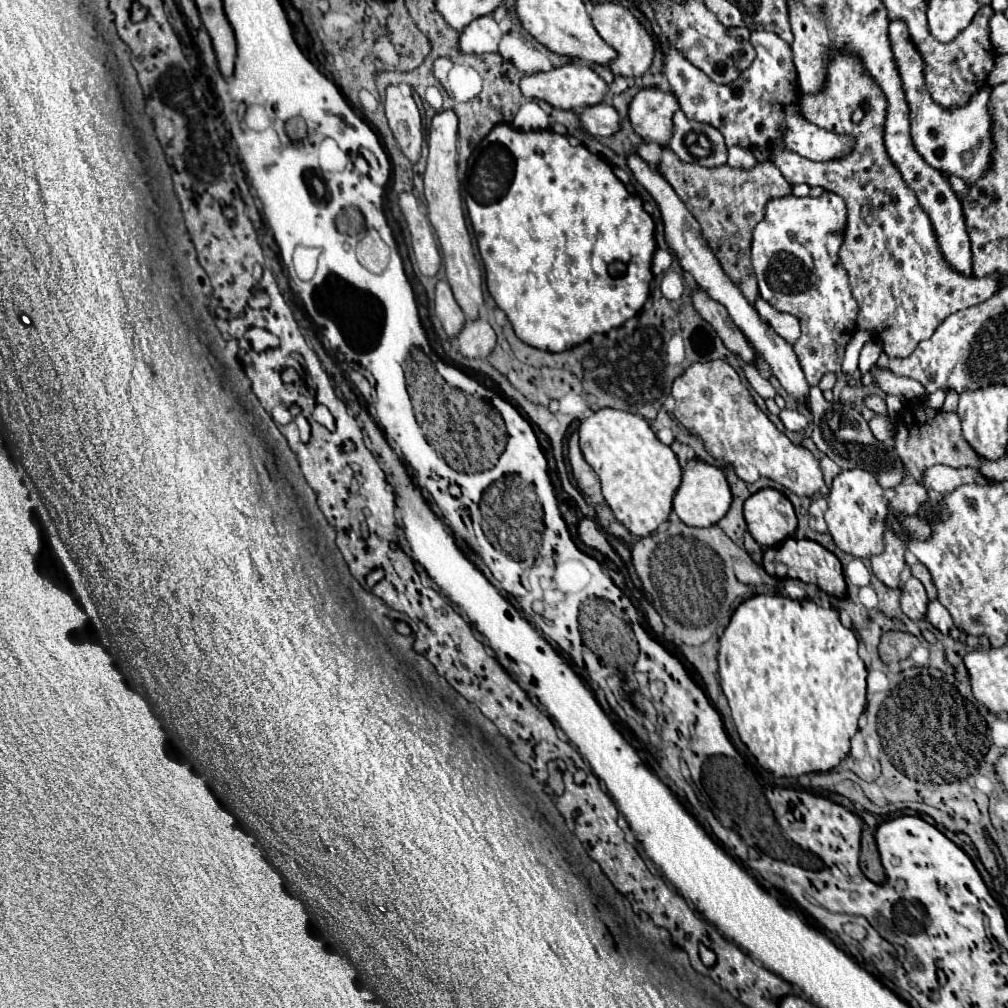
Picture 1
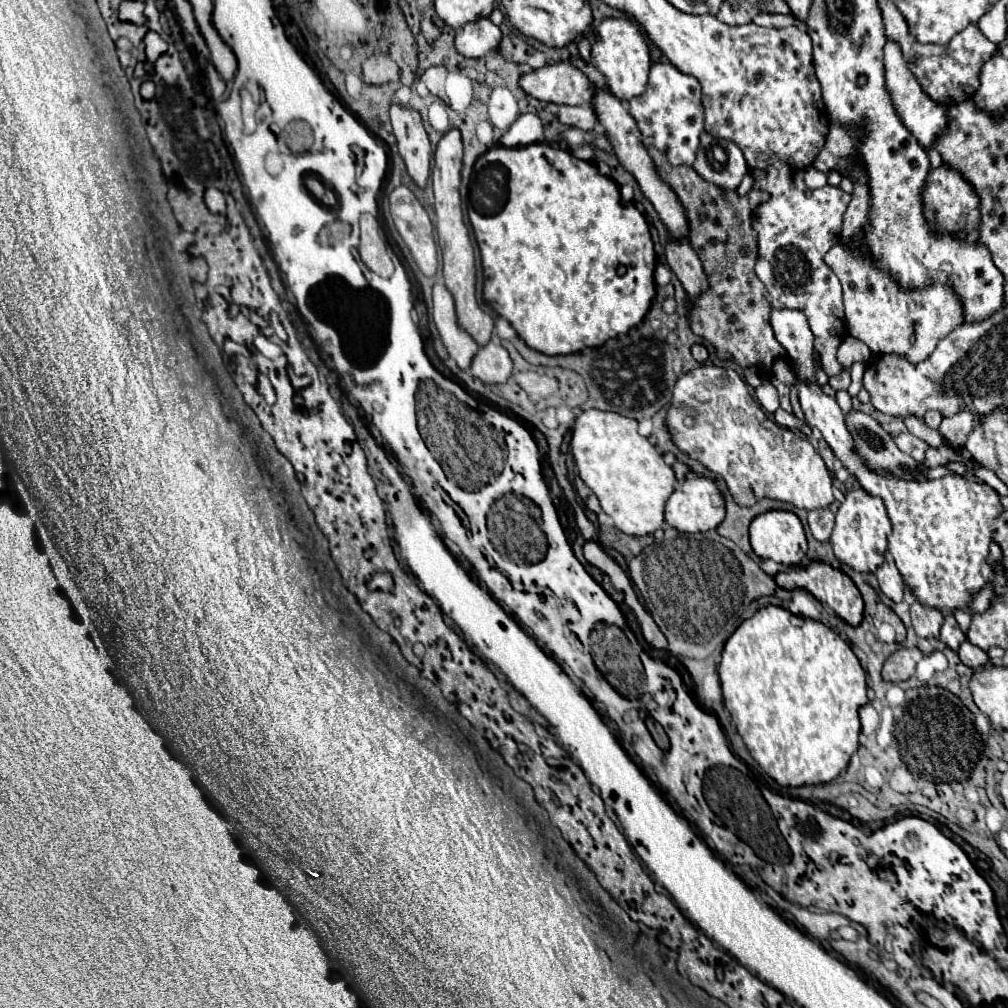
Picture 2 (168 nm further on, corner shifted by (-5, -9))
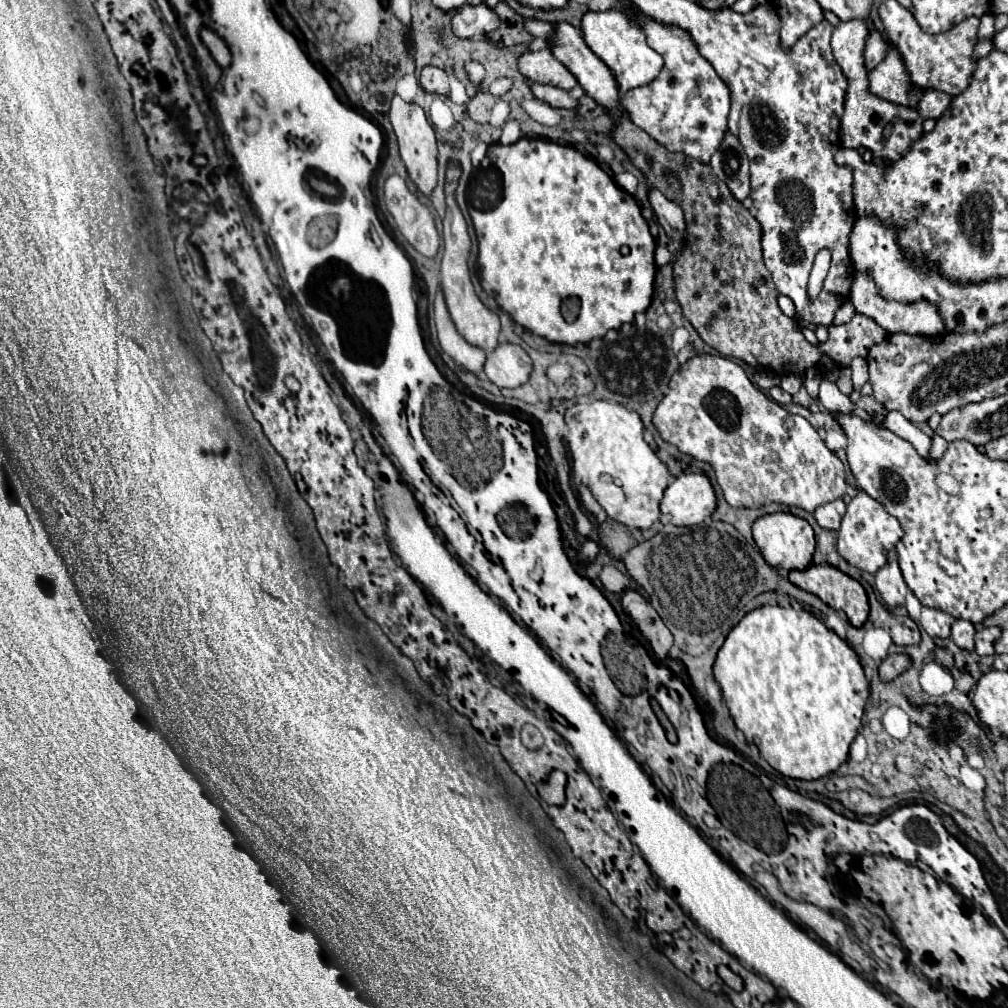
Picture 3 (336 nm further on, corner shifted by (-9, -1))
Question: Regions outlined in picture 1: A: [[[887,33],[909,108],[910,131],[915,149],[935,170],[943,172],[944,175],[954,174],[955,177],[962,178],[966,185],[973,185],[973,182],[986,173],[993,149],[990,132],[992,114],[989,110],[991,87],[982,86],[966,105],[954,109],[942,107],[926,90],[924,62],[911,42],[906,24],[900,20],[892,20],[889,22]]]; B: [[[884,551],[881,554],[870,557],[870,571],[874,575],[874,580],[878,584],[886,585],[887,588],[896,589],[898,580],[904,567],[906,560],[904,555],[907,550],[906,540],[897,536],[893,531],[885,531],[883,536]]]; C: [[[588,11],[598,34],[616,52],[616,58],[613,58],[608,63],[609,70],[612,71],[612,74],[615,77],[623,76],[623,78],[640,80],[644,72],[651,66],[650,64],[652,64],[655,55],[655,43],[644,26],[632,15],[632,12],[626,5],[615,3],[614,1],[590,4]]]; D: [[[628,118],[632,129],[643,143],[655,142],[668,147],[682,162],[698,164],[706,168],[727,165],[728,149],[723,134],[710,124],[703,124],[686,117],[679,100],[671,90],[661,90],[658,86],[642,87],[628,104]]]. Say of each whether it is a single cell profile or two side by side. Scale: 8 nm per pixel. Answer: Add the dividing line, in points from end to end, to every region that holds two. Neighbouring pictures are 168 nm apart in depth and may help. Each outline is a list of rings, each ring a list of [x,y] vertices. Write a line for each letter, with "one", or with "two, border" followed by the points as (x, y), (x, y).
A: one
B: one
C: one
D: two, border (681, 109), (672, 117), (673, 133), (667, 146)

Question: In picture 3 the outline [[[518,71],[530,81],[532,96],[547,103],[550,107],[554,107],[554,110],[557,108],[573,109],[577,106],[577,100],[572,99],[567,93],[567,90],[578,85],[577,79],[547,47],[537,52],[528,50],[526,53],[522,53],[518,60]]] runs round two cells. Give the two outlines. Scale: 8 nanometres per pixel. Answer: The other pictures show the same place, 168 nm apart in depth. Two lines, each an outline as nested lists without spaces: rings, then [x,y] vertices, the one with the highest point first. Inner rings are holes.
[[[547,47],[537,52],[528,50],[522,53],[518,60],[518,71],[533,83],[553,85],[563,90],[570,90],[578,85],[571,71]]]
[[[530,82],[530,89],[532,96],[547,103],[550,107],[554,107],[554,110],[557,108],[573,109],[577,106],[577,100],[572,99],[567,90],[559,89],[559,87]]]

